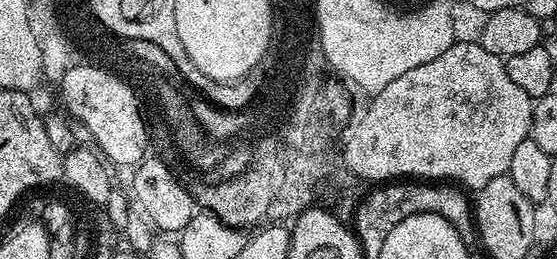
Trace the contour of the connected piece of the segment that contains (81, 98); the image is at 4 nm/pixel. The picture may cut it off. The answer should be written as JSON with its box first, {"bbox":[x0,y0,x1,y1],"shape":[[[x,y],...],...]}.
{"bbox":[58,65,150,167],"shape":[[[87,65],[67,69],[64,76],[59,78],[58,85],[61,99],[68,104],[67,112],[88,128],[89,135],[97,141],[95,144],[99,152],[113,166],[135,167],[144,160],[150,149],[150,129],[144,126],[144,117],[140,114],[142,105],[135,88],[124,89],[120,81],[112,81],[112,77],[104,77],[104,73],[96,73],[96,69],[90,69]]]}

